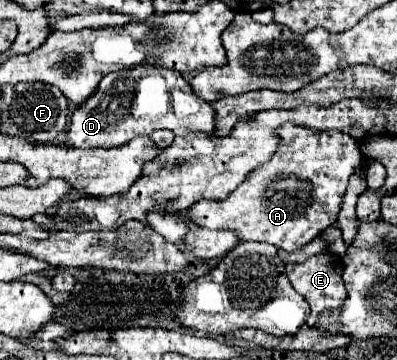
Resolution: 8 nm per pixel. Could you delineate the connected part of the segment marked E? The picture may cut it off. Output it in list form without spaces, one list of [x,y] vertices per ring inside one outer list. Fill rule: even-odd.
[[[321,252],[321,254],[315,254],[311,256],[309,260],[301,262],[301,264],[287,264],[285,266],[285,272],[289,276],[289,282],[293,284],[293,288],[305,296],[309,308],[311,308],[311,314],[309,314],[309,320],[307,324],[313,326],[319,318],[319,314],[325,310],[325,308],[339,308],[343,302],[345,302],[345,284],[343,284],[343,262],[337,254],[331,254],[331,252]]]

